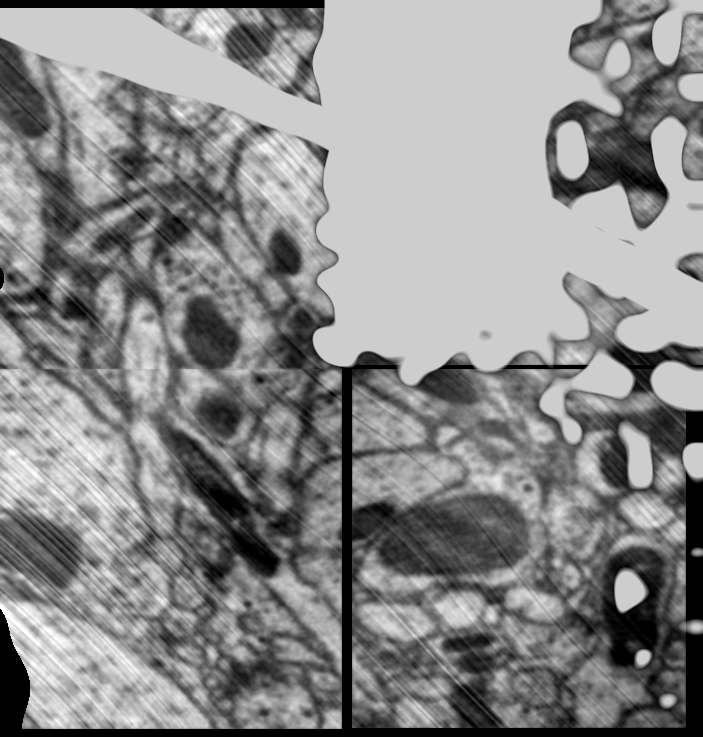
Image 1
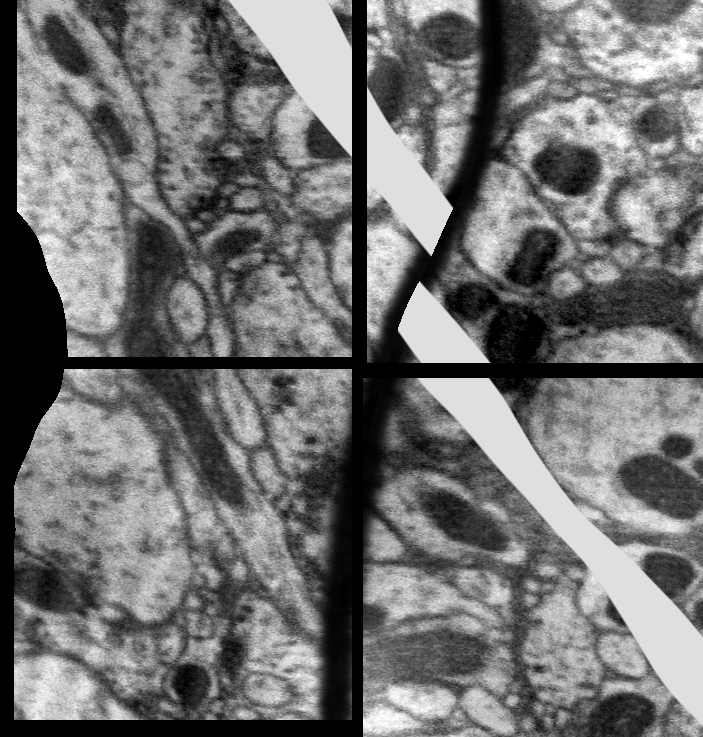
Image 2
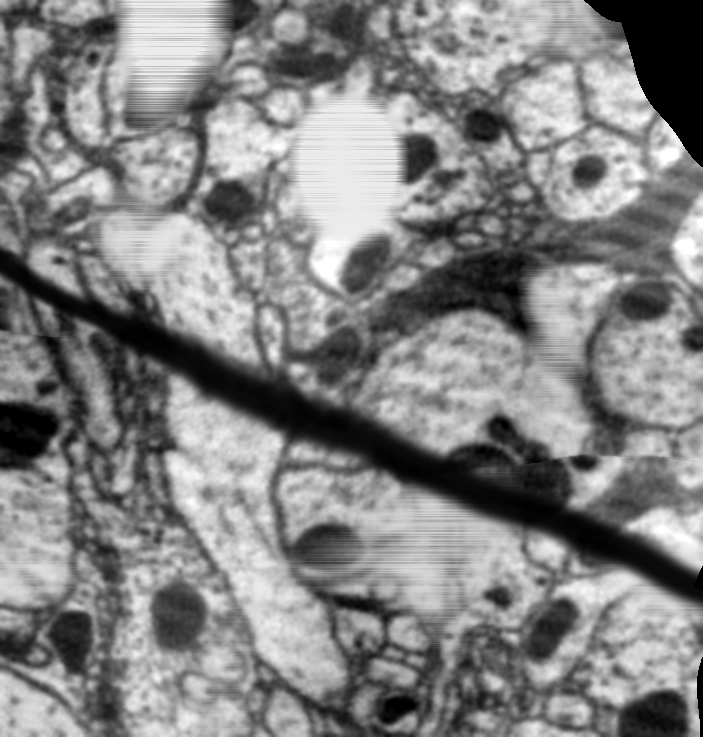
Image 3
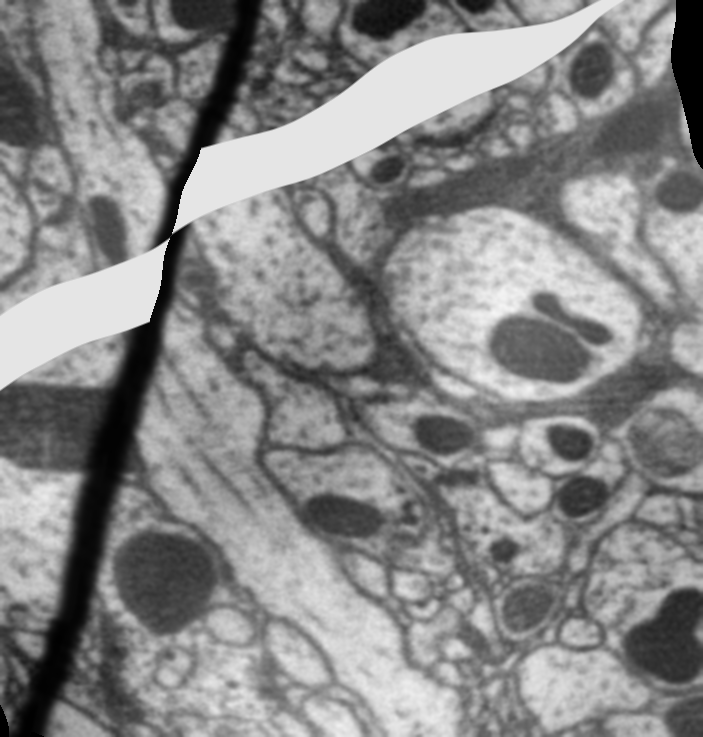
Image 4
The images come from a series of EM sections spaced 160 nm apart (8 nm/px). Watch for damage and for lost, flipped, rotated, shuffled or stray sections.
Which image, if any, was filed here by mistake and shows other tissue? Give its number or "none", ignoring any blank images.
none

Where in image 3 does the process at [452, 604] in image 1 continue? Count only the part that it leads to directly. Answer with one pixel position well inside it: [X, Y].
[363, 632]

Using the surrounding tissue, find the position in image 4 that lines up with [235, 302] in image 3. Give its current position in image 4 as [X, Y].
[268, 202]

